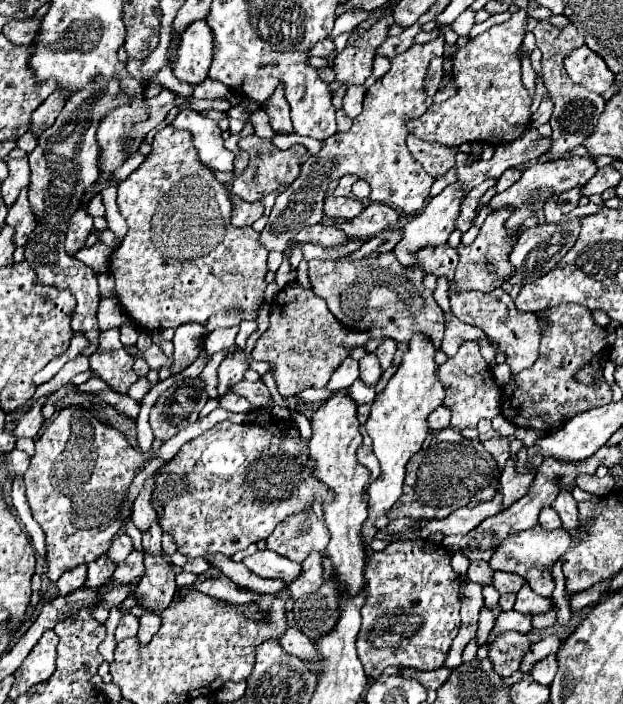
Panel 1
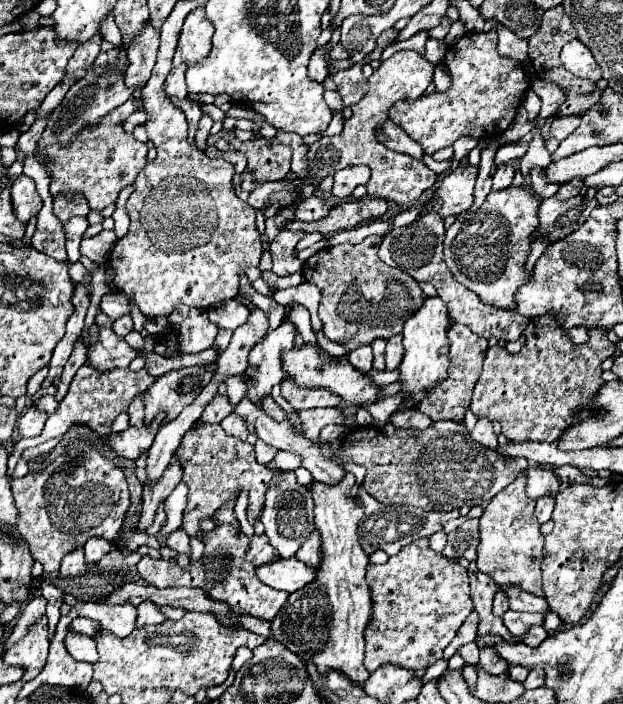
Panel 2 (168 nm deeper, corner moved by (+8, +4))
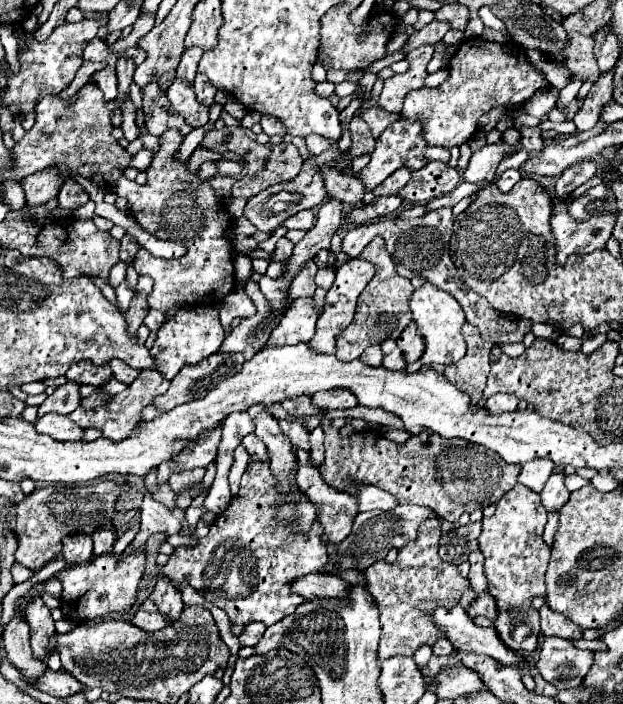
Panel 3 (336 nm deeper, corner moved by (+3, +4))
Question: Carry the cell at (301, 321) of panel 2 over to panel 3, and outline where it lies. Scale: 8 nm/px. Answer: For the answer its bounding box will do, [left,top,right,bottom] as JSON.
[290,259,318,303]

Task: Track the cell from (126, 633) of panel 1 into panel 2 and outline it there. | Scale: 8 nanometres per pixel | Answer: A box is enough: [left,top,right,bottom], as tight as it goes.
[64,593,136,638]

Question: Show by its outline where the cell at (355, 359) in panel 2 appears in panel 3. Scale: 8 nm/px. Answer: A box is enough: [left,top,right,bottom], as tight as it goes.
[361,346,383,366]

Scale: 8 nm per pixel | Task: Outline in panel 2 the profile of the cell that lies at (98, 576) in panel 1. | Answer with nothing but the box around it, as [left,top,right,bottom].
[84,538,112,564]

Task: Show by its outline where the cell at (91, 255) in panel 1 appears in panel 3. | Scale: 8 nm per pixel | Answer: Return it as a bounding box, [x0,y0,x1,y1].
[35,412,83,442]

